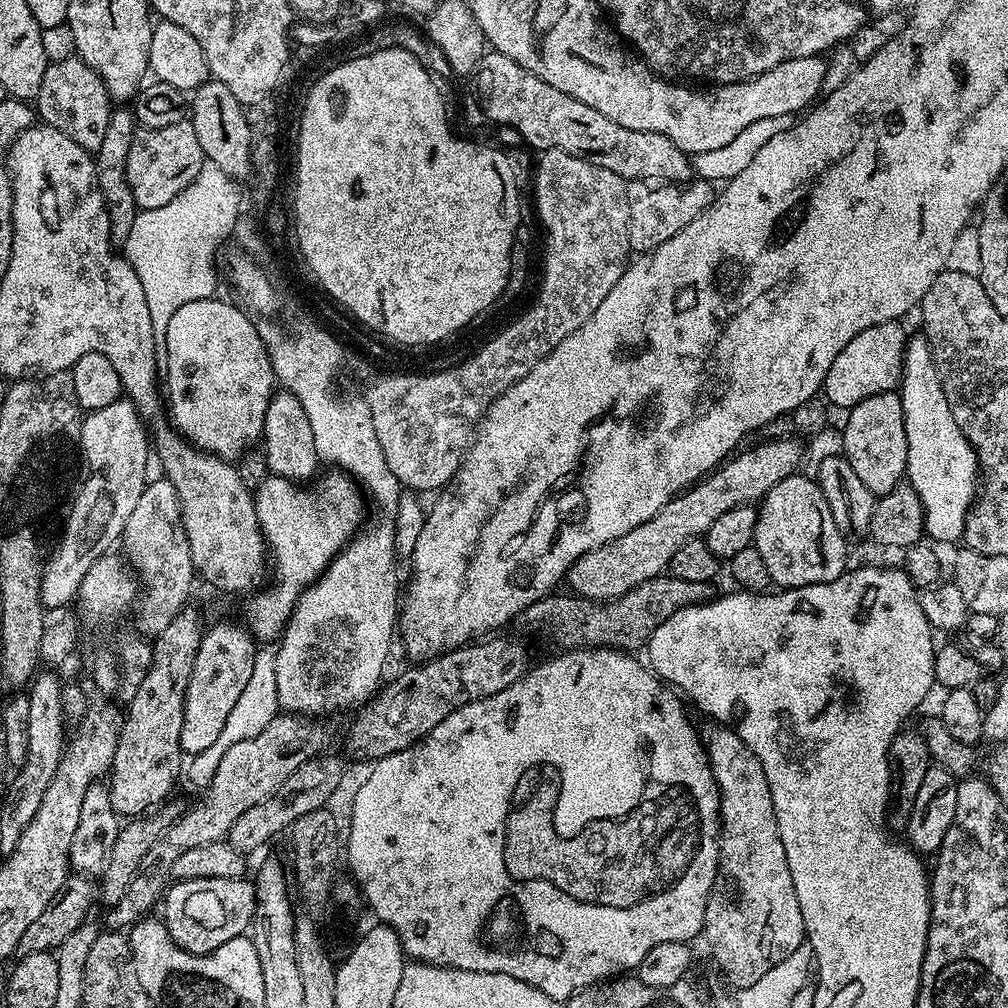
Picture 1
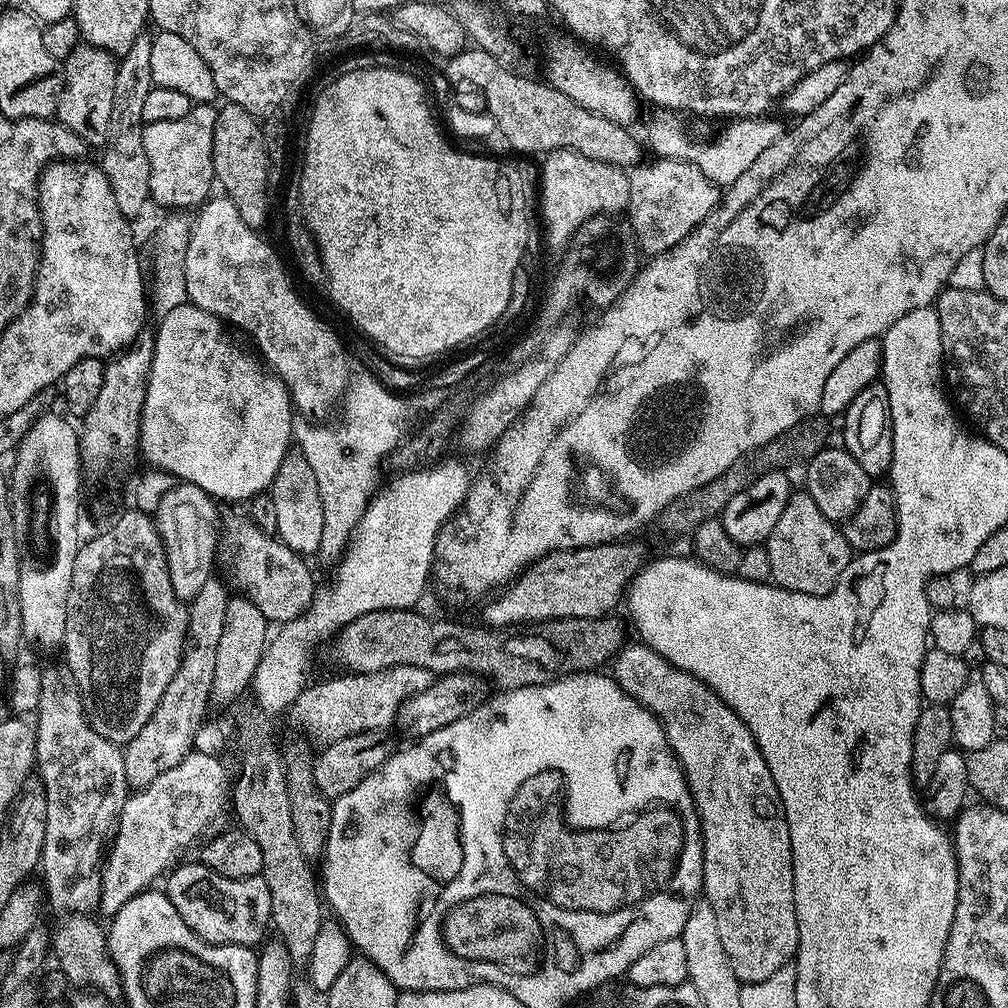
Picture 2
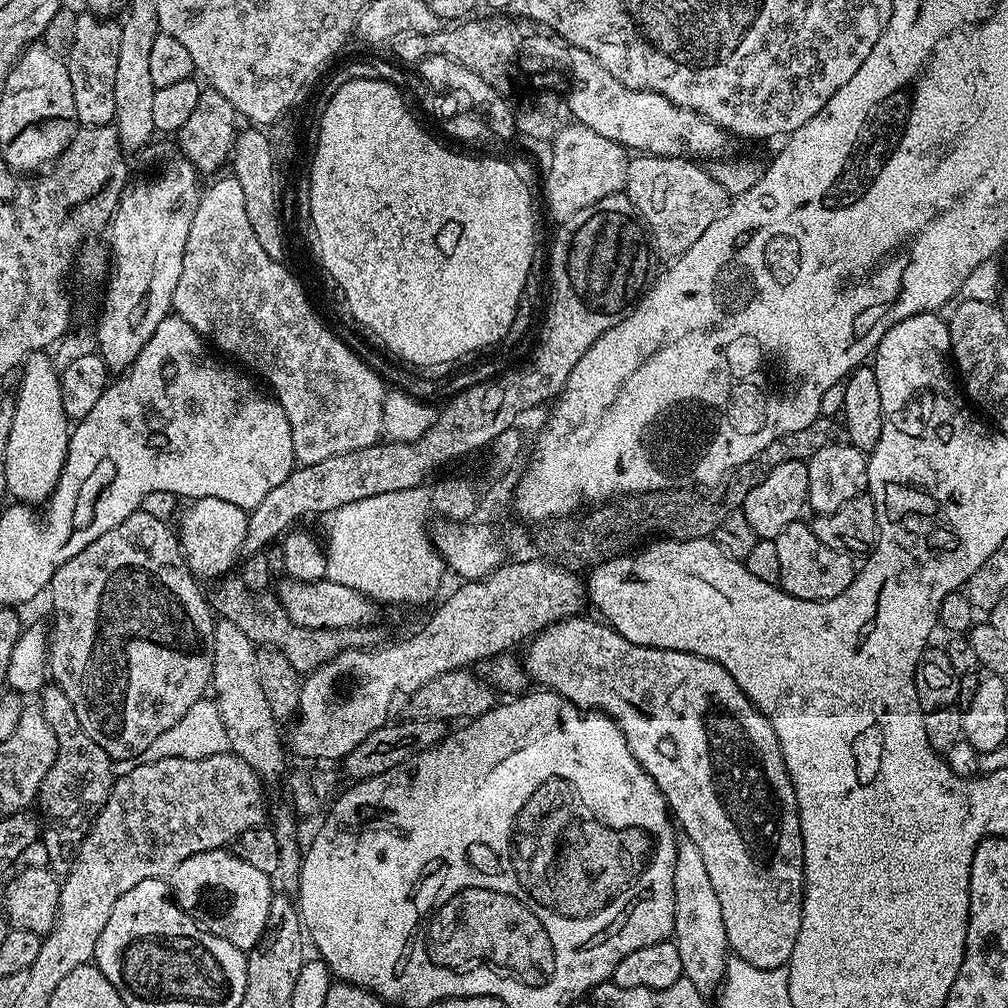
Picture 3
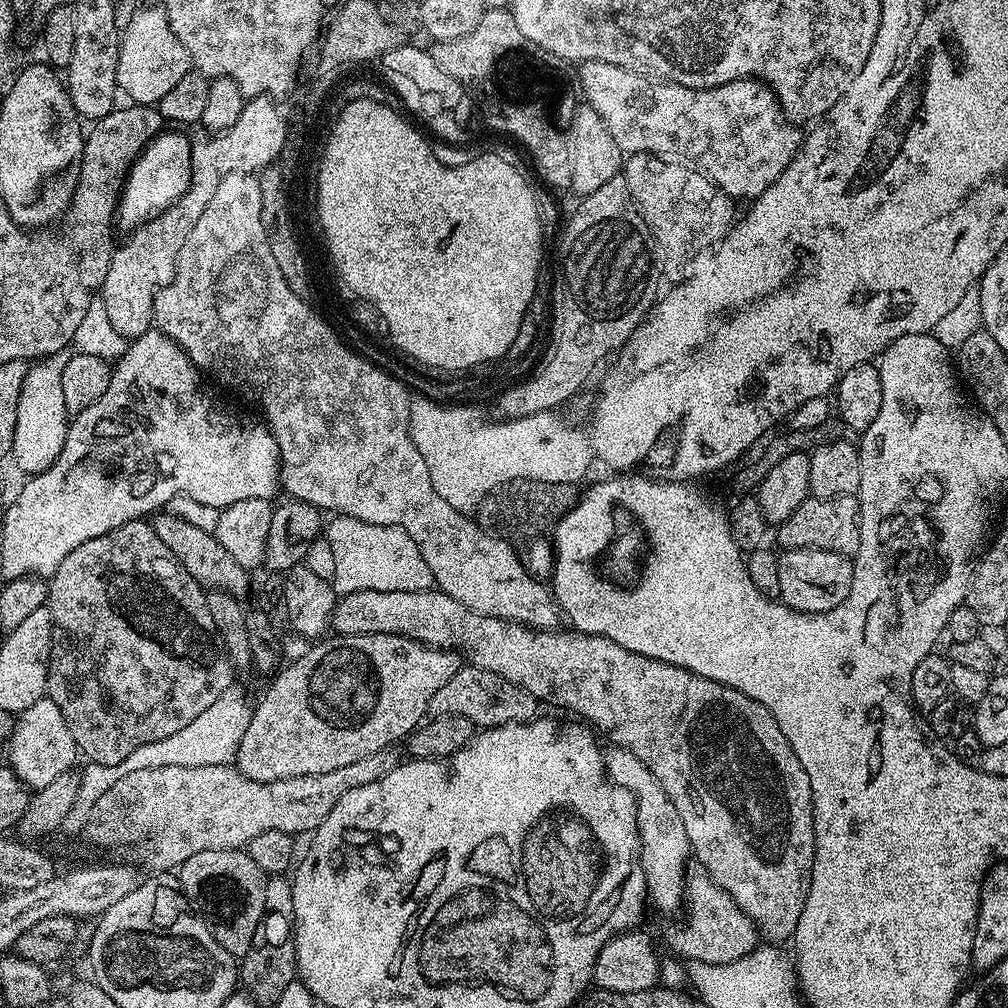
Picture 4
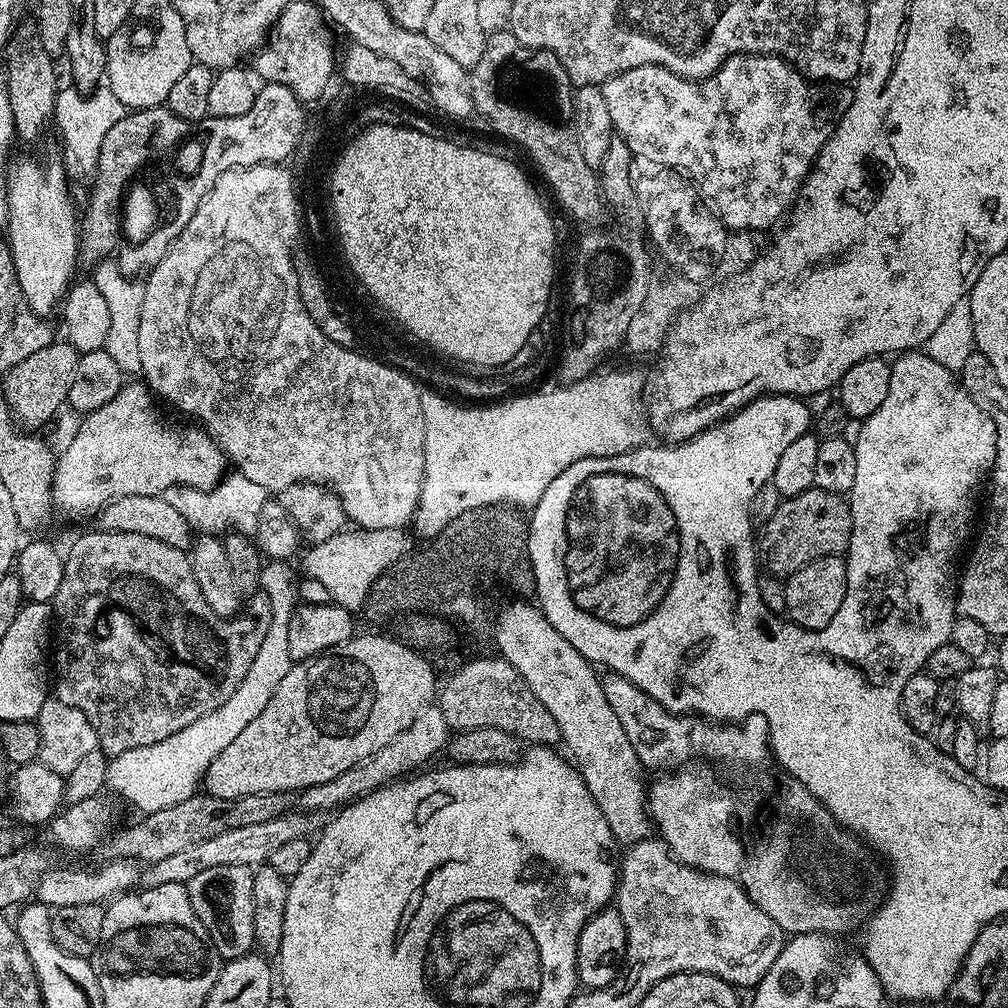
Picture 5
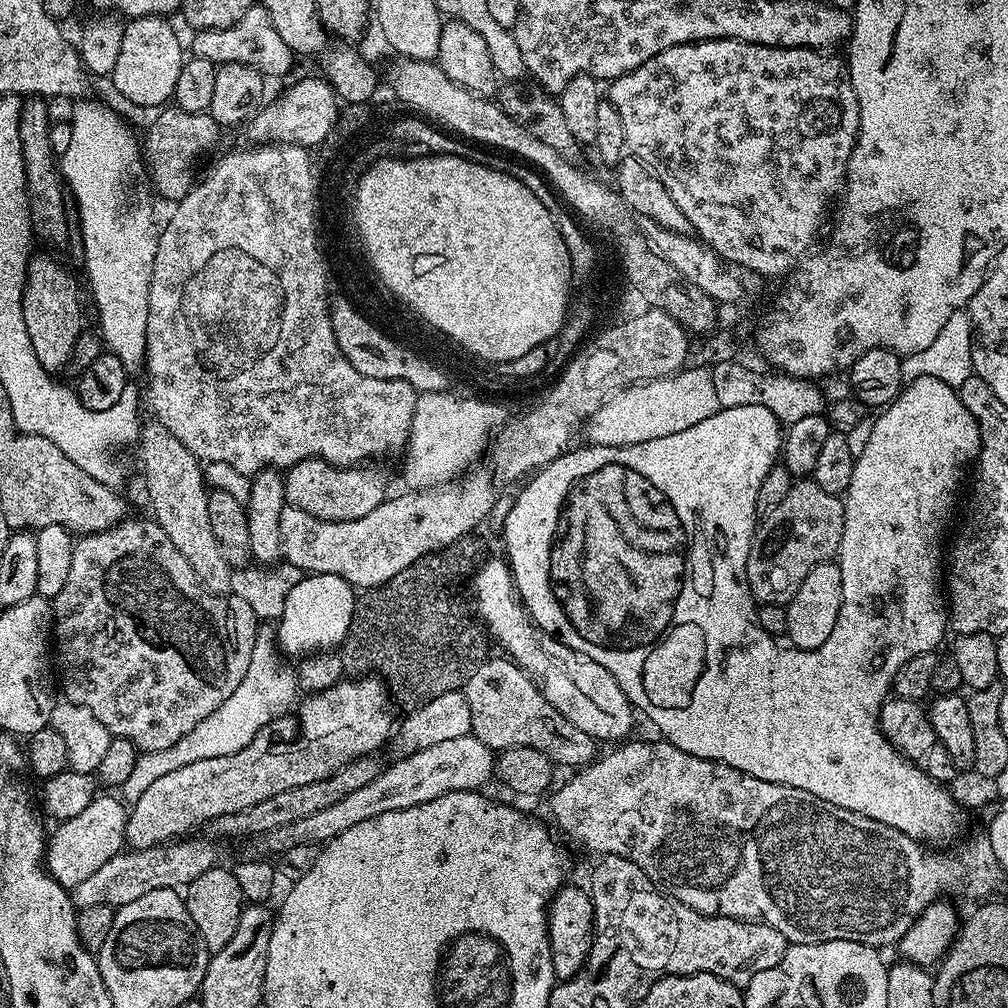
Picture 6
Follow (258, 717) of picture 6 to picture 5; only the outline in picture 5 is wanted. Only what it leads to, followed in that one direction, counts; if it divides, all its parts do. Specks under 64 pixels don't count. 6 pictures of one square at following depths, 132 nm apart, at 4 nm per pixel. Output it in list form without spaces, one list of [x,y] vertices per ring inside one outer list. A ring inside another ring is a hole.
[[[268,560],[262,567],[260,590],[270,601],[270,630],[266,630],[266,639],[255,645],[254,662],[250,670],[246,670],[246,678],[242,678],[238,690],[234,690],[234,694],[218,706],[218,710],[210,710],[210,714],[198,718],[198,722],[190,722],[190,726],[178,730],[178,734],[170,734],[170,738],[164,741],[154,742],[154,746],[138,746],[138,750],[126,750],[126,754],[109,759],[107,787],[113,788],[111,791],[117,797],[120,795],[122,799],[129,800],[137,808],[137,813],[166,810],[197,795],[214,758],[218,758],[218,754],[222,754],[222,750],[226,750],[226,746],[230,746],[230,742],[234,742],[234,738],[238,738],[238,734],[242,734],[242,730],[246,730],[246,726],[250,726],[250,722],[266,710],[266,702],[274,698],[274,690],[278,690],[282,678],[286,678],[294,663],[290,658],[288,638],[290,619],[299,605],[302,583],[299,571],[295,571],[293,566],[287,560]]]

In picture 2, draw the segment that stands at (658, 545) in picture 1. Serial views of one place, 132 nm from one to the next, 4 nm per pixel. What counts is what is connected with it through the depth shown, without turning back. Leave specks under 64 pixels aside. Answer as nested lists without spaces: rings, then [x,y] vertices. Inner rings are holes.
[[[628,543],[566,548],[535,560],[497,595],[501,595],[497,600],[487,601],[483,623],[489,628],[507,628],[558,618],[607,617],[608,611],[625,599],[628,585],[646,563],[643,548]]]

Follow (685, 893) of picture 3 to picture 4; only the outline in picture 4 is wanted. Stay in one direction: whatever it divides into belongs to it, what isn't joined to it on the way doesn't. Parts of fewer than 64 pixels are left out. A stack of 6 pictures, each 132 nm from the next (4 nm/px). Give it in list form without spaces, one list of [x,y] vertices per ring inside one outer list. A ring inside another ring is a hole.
[[[612,746],[609,749],[603,753],[608,779],[636,799],[636,834],[640,837],[640,861],[644,867],[648,896],[651,903],[653,900],[662,911],[679,913],[685,907],[684,878],[688,874],[692,851],[686,838],[686,826],[682,826],[682,818],[678,810],[674,810],[674,802],[670,802],[666,790],[662,790],[646,762],[625,748]]]

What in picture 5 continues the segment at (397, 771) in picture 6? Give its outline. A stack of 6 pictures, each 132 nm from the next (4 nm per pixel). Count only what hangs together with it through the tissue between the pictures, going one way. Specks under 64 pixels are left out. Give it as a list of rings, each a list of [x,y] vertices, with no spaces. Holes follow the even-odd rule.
[[[294,810],[270,822],[258,822],[254,826],[238,826],[234,830],[226,830],[226,834],[218,834],[218,838],[206,838],[206,842],[197,842],[195,846],[189,846],[186,850],[173,854],[171,858],[162,858],[156,864],[147,865],[140,873],[139,887],[187,885],[194,874],[202,874],[202,870],[211,870],[213,866],[246,866],[255,869],[268,861],[270,854],[274,854],[274,850],[279,850],[286,842],[311,837],[319,833],[321,828],[321,817],[304,810]]]

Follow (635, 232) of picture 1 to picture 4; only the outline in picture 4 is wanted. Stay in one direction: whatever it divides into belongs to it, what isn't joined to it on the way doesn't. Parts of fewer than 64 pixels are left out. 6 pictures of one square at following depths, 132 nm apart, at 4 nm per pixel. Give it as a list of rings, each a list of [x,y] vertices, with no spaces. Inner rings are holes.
[[[633,152],[622,165],[622,175],[626,178],[626,186],[630,186],[630,194],[636,204],[636,209],[642,214],[648,227],[648,233],[652,236],[652,254],[656,261],[656,267],[659,269],[659,275],[665,281],[668,279],[672,280],[668,282],[679,282],[685,279],[686,269],[689,265],[701,254],[715,248],[734,226],[732,197],[726,195],[702,172],[696,172],[681,164],[672,164],[668,160],[651,156],[645,152]]]

